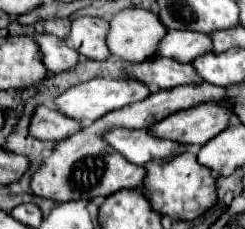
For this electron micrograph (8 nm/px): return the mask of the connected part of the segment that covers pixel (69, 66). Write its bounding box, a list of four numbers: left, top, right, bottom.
[34,33,80,73]

